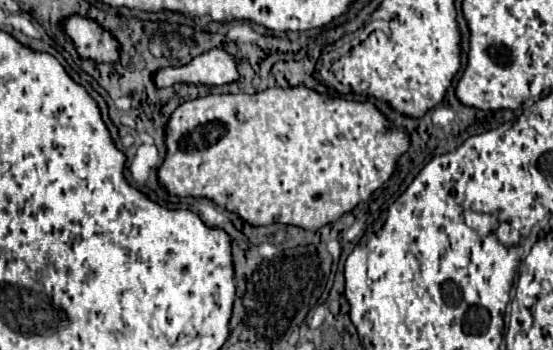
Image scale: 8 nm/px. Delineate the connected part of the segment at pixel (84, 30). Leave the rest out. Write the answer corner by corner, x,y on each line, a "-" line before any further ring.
72,16
62,22
68,36
72,38
78,54
82,58
92,58
96,62
118,60
118,44
110,32
100,28
94,20

